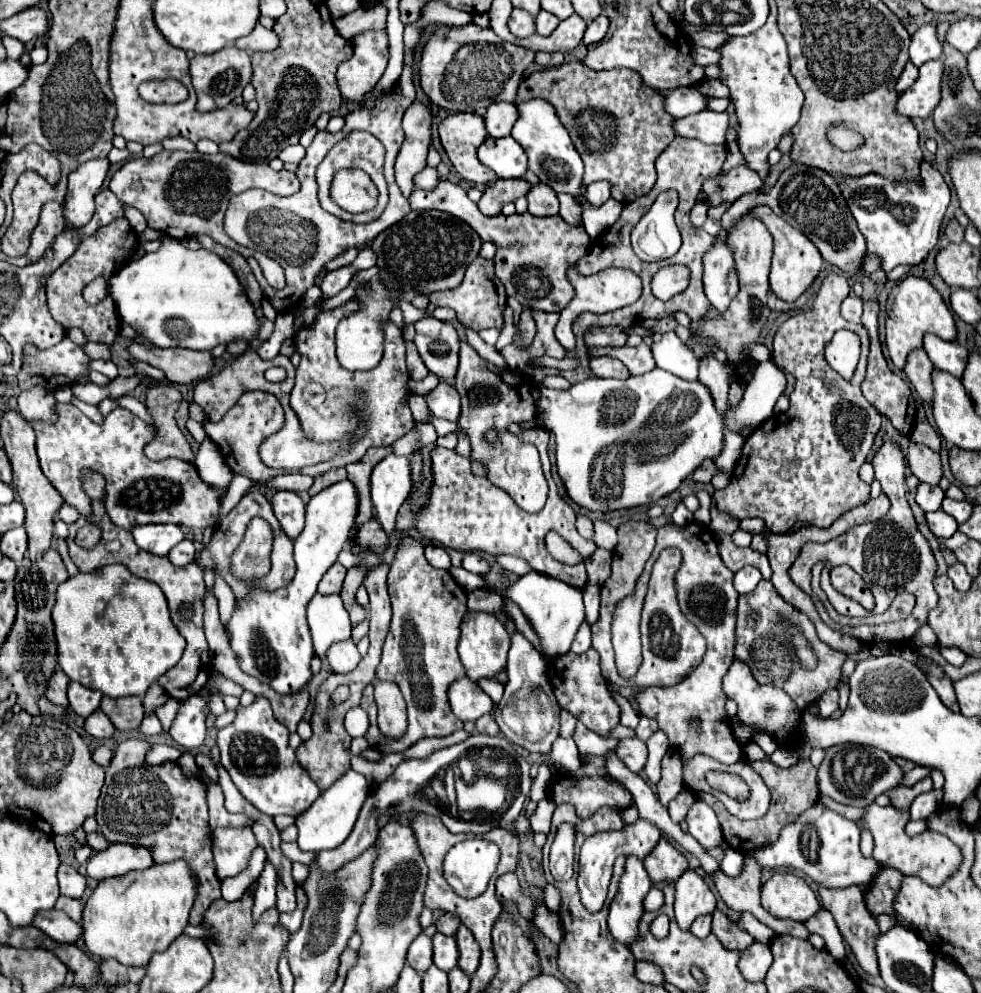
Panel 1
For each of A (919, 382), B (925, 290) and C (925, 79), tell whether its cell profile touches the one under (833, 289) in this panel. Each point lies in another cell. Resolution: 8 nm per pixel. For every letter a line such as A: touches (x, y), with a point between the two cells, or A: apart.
A: apart
B: apart
C: apart

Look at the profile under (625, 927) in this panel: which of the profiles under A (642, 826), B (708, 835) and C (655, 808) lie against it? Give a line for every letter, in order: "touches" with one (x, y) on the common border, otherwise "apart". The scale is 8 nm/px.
A: touches (635, 856)
B: apart
C: apart

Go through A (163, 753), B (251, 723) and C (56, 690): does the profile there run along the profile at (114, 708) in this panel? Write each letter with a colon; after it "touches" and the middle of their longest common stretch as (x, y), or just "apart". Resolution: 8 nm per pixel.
A: apart
B: apart
C: apart

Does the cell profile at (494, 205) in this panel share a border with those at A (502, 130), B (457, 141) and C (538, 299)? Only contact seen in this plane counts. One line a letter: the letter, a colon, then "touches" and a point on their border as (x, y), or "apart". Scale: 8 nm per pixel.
A: apart
B: touches (490, 184)
C: touches (483, 213)

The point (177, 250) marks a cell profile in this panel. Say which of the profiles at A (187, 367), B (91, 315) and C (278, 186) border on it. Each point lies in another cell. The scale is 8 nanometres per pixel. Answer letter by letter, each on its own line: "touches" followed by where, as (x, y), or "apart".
A: touches (178, 347)
B: touches (115, 308)
C: touches (172, 237)

